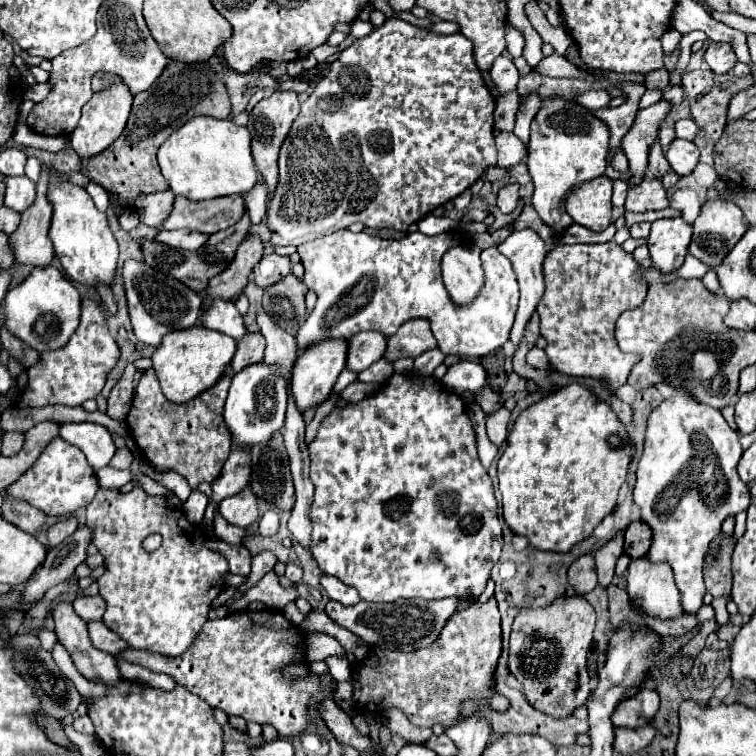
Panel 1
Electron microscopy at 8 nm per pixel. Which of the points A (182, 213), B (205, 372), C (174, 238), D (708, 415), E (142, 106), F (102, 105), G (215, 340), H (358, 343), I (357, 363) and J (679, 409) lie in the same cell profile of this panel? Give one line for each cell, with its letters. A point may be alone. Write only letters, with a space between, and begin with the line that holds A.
A
B G
C
D J
E
F
H I

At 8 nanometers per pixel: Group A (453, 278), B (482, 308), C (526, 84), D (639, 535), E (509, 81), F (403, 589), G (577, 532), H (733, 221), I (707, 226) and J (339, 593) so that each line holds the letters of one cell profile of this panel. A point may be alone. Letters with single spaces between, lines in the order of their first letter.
A
B
C
D
E
F
G
H I
J

